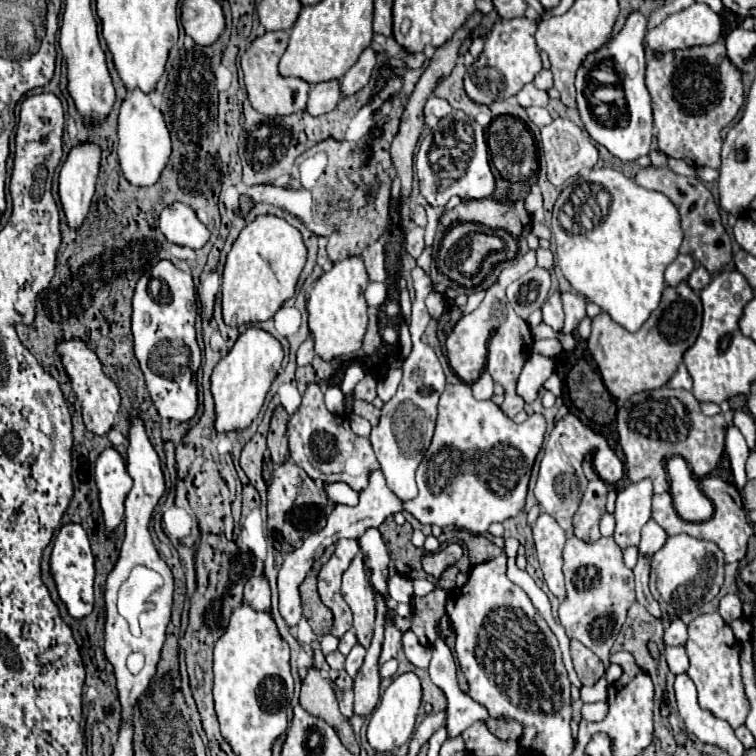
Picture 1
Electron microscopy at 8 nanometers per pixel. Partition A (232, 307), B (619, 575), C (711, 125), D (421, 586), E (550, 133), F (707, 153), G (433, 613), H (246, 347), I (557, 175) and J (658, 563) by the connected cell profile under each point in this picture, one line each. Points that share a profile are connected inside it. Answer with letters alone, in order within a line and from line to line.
A
B
C F
D
E I
G
H
J

